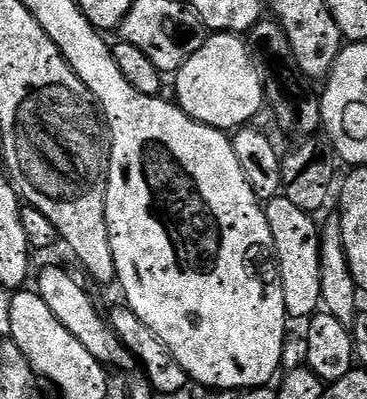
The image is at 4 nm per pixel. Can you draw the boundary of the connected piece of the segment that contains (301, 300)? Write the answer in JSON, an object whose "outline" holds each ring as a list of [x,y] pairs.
{"outline":[[[272,198],[265,206],[267,223],[275,245],[275,260],[279,268],[279,279],[283,285],[285,308],[292,319],[307,320],[321,306],[321,260],[319,259],[320,227],[316,219],[306,214],[288,198]]]}

